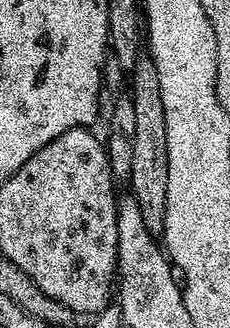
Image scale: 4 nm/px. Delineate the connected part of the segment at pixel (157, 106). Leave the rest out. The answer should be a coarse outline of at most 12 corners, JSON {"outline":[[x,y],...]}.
{"outline":[[139,56],[130,80],[129,193],[144,228],[166,219],[168,128],[160,76]]}

